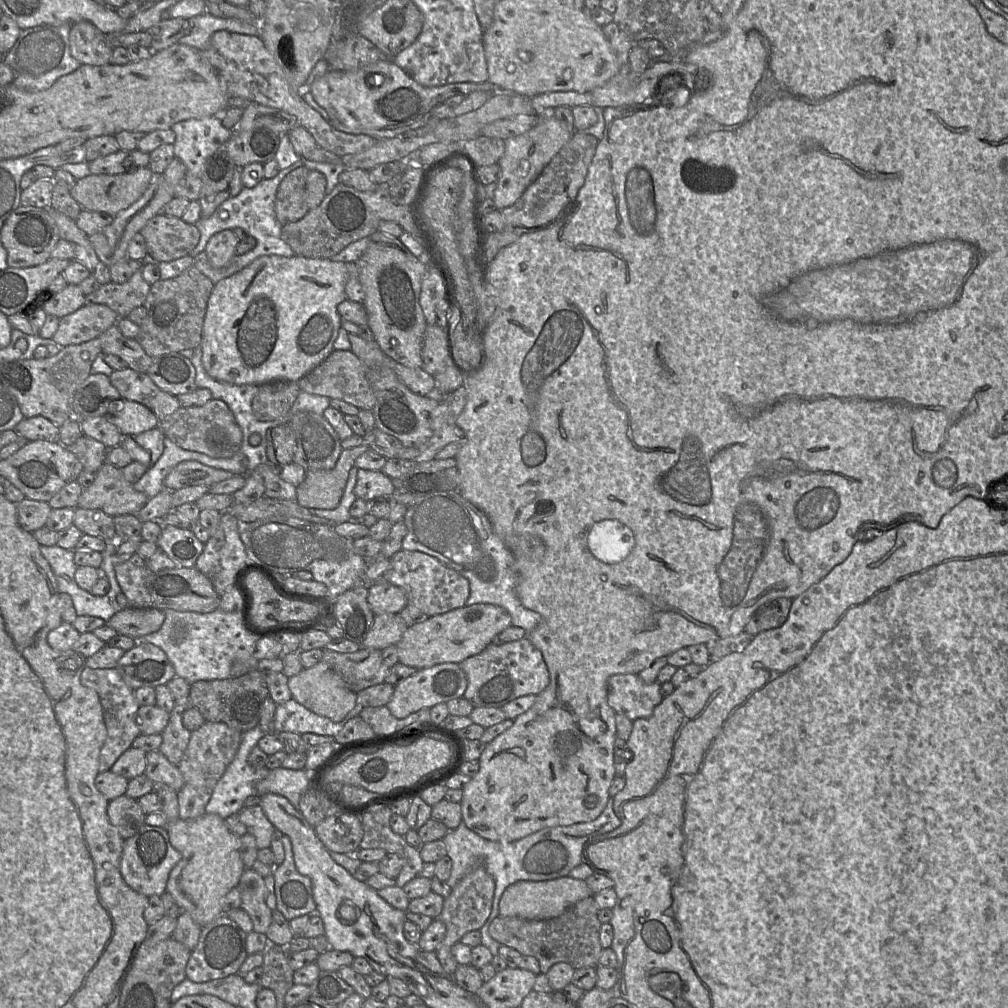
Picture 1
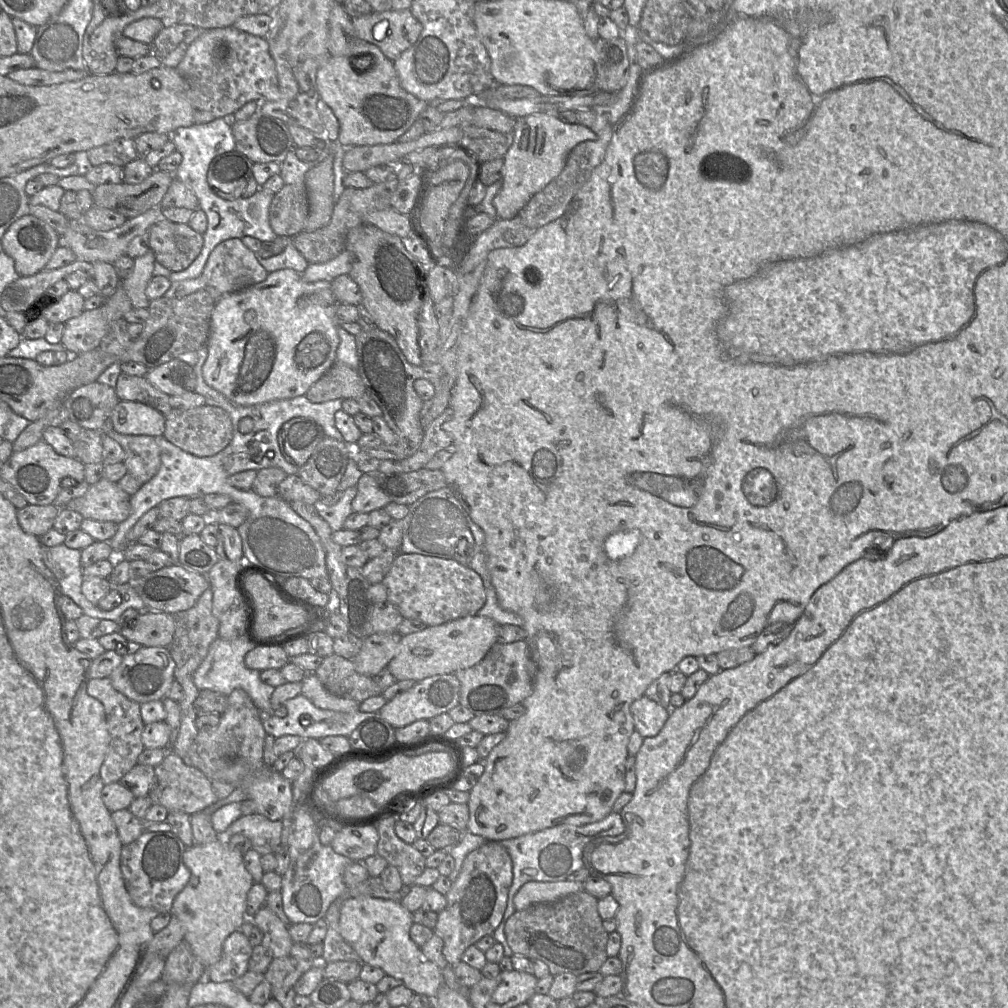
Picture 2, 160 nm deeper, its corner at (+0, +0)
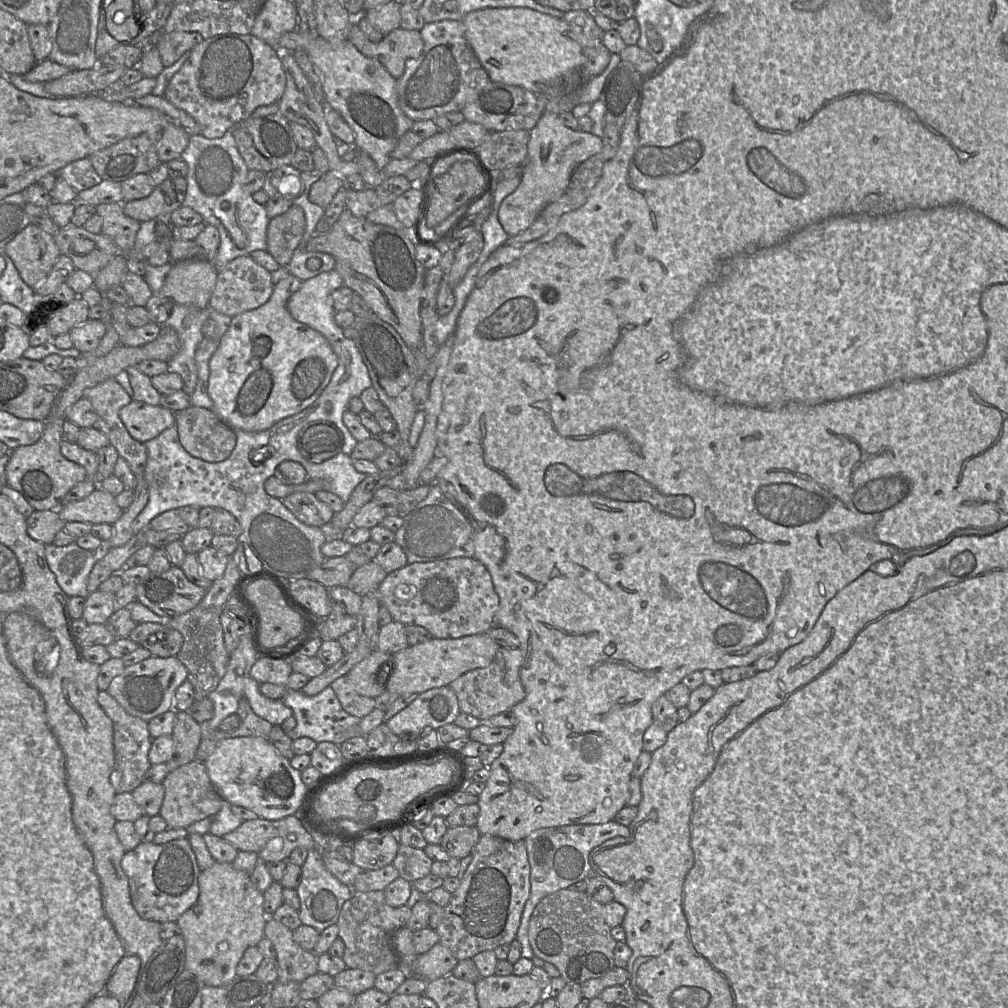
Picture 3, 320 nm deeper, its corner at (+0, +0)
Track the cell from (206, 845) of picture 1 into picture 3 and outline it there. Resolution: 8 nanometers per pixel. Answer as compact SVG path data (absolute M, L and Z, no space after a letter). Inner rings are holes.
M215 862L212 867L200 872L198 882L197 902L176 921L185 940L185 968L206 986L225 987L236 977L237 965L245 950L257 946L264 937L267 916L263 908L263 893L253 884L249 874L235 868L232 863Z

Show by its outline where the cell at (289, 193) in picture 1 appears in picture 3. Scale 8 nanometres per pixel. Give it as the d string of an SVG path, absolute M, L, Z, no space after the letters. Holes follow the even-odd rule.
M292 204L285 213L269 219L267 251L280 266L288 266L301 243L305 226L304 211L296 204Z

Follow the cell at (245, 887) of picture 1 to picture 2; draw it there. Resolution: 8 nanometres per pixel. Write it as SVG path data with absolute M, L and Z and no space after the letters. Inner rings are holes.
M266 905L261 907L251 921L263 934L261 945L271 950L273 958L290 956L293 940L288 925Z

